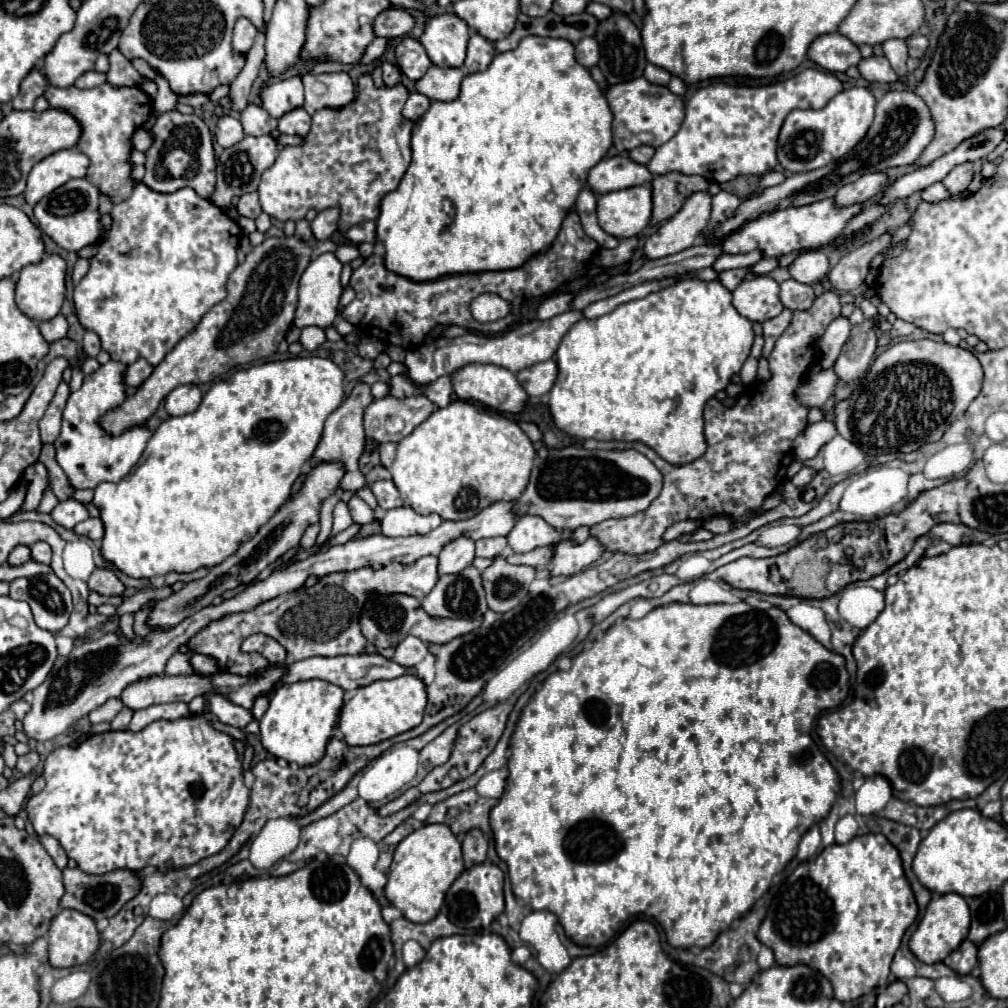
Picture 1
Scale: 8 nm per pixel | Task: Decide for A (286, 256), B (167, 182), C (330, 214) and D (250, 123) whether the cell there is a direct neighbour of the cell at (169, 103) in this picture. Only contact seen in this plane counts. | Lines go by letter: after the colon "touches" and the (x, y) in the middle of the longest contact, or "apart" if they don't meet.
A: apart
B: touches (165, 112)
C: apart
D: apart

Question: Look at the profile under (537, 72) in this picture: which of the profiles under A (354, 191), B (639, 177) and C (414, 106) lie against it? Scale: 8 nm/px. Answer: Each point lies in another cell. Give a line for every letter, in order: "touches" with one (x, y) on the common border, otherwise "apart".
A: touches (403, 174)
B: touches (591, 168)
C: touches (425, 112)

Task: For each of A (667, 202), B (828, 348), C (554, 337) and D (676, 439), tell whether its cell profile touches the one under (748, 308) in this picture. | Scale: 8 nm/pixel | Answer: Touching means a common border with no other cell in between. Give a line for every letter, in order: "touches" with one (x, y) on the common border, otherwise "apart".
A: apart
B: apart
C: apart
D: touches (737, 310)

